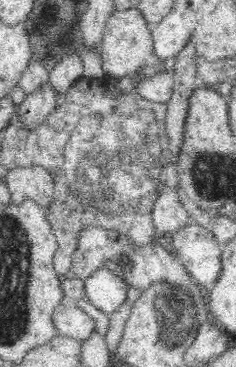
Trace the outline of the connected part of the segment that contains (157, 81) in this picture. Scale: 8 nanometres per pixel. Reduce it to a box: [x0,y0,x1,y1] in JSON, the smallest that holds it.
[129,61,173,103]

